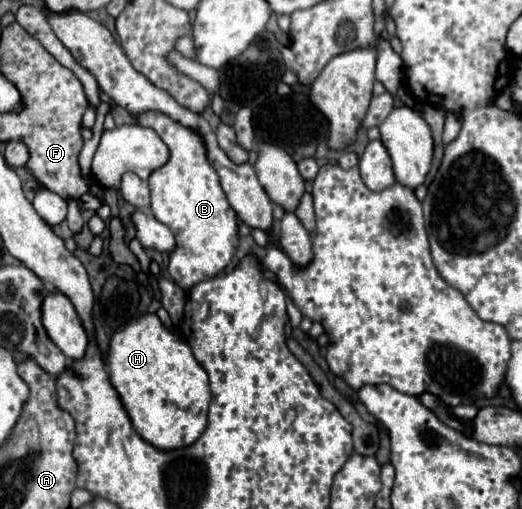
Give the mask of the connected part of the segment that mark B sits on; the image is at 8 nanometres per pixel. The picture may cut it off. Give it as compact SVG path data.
M145 112L137 116L137 122L153 128L171 152L169 162L157 168L149 178L151 212L159 222L169 226L177 242L175 250L169 254L167 270L171 278L175 284L183 286L183 290L191 290L191 286L217 276L231 262L239 244L237 214L229 206L219 176L205 156L199 134L159 112Z

